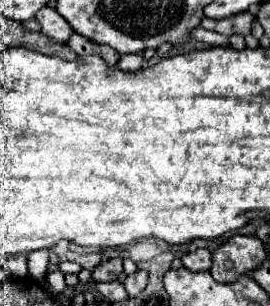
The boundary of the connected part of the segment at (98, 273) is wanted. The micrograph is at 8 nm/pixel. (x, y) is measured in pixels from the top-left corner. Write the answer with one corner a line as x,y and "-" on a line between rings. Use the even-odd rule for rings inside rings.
111,258
103,264
99,264
95,270
93,270
93,280
95,282
111,282
115,278
119,278
119,274
123,272
123,260
121,258

